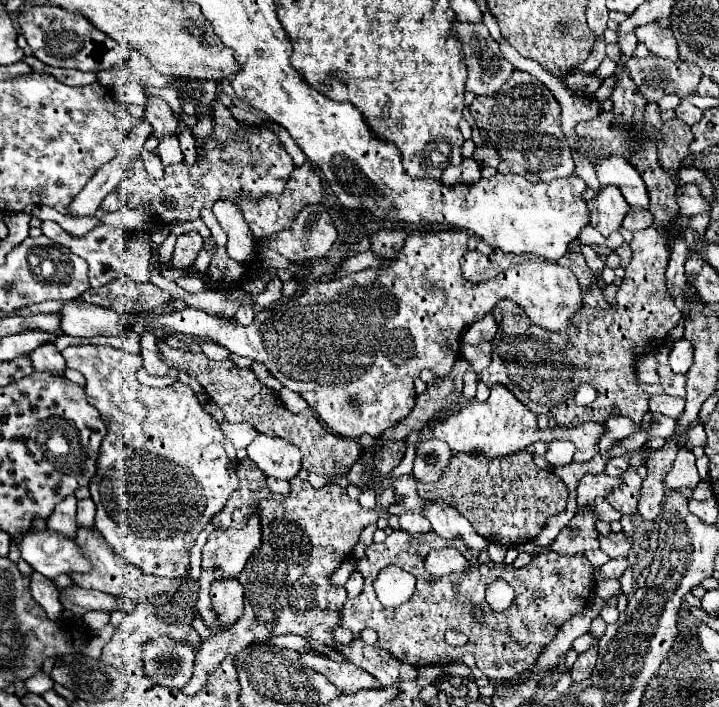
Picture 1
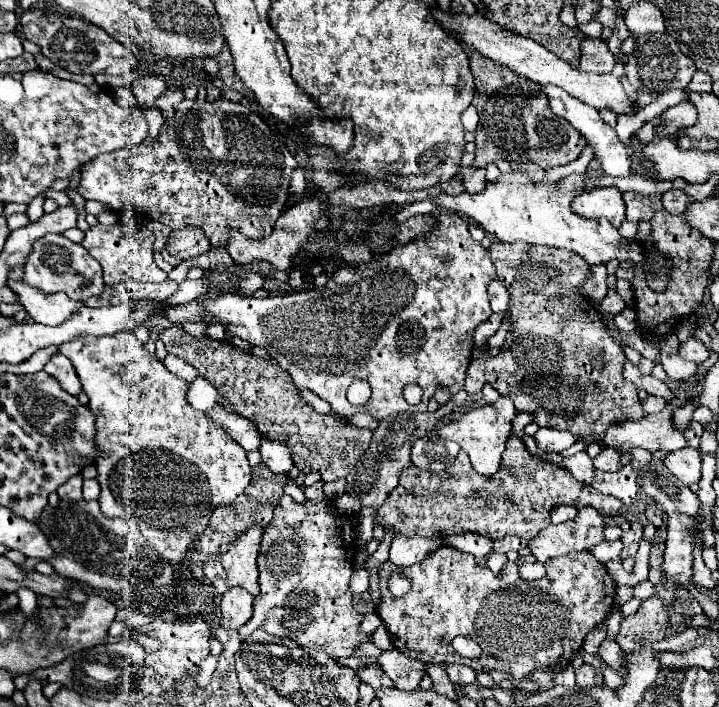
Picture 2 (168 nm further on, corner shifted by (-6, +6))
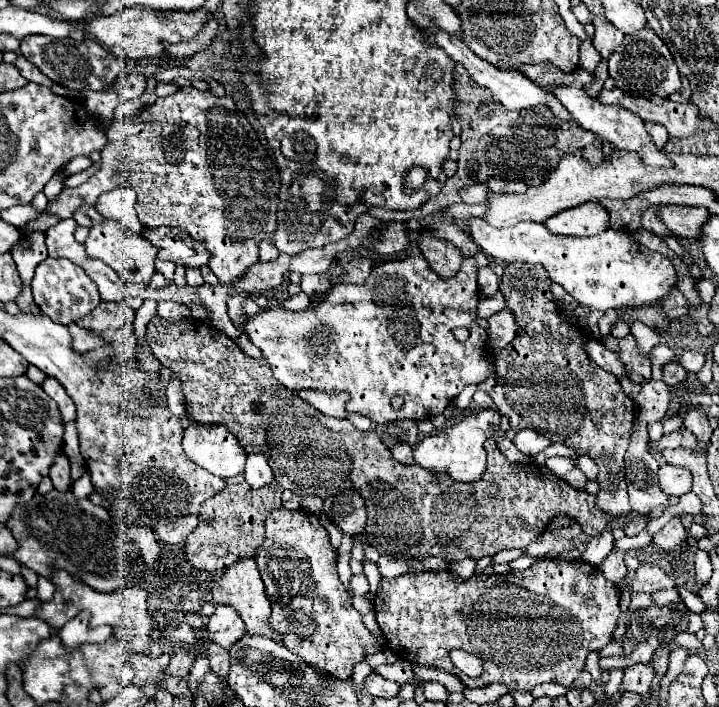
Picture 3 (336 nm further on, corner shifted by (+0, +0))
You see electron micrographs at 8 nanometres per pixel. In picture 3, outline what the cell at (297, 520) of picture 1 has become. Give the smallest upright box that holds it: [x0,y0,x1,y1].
[256,509,378,679]

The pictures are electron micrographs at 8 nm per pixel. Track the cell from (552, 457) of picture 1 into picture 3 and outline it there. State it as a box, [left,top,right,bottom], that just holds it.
[514,429,550,457]

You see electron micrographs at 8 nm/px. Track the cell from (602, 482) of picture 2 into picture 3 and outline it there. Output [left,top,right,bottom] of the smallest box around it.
[564,467,586,489]

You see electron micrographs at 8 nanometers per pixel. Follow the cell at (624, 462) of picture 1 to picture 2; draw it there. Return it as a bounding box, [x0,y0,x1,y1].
[594,449,622,471]

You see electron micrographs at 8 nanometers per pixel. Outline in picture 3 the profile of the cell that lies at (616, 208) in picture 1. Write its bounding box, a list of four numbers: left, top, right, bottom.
[544,203,608,237]

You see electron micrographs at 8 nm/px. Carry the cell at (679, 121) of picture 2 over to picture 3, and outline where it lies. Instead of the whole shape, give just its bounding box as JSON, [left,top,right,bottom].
[644,121,668,149]

